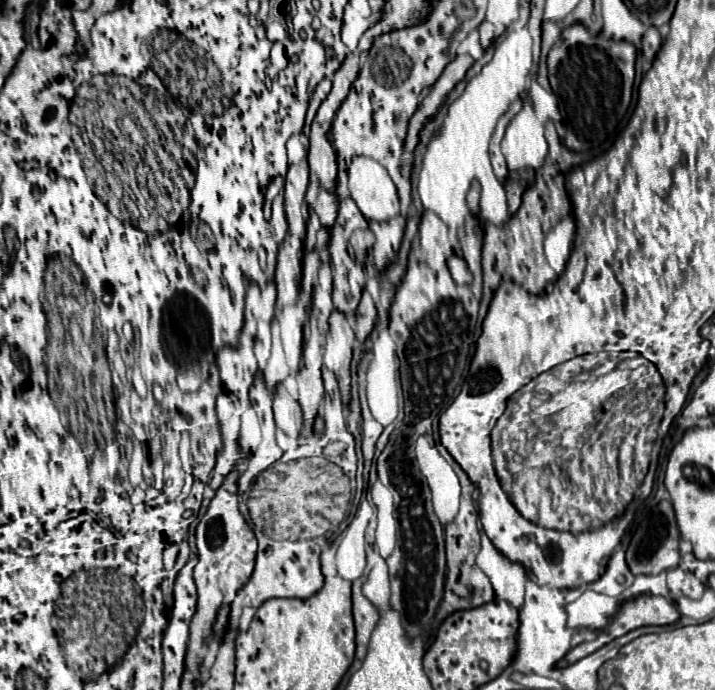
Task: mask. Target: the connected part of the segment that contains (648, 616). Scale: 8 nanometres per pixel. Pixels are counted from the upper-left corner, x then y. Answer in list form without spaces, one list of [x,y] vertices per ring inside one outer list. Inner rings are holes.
[[[662,596],[634,598],[634,600],[622,604],[620,612],[612,618],[608,628],[596,640],[582,642],[582,644],[574,646],[558,666],[572,664],[572,662],[588,656],[588,654],[596,652],[598,648],[612,642],[614,638],[628,634],[630,630],[636,630],[642,626],[670,626],[670,624],[676,624],[678,620],[680,620],[680,612],[674,606],[674,602],[670,602]]]

